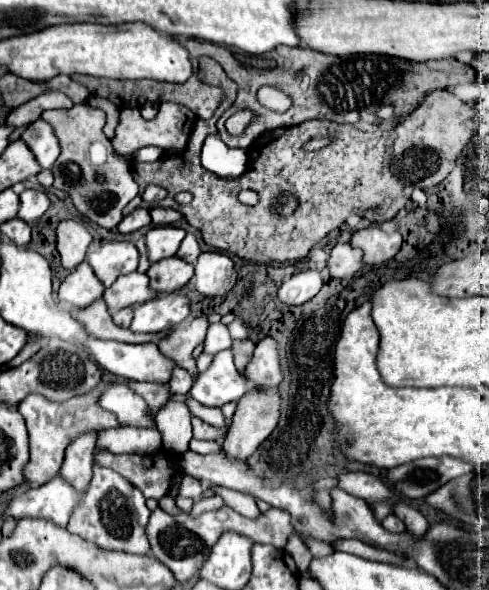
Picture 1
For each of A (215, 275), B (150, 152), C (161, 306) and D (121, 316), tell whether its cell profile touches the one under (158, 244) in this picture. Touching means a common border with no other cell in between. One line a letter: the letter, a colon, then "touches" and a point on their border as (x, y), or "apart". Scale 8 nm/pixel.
A: apart
B: apart
C: apart
D: apart

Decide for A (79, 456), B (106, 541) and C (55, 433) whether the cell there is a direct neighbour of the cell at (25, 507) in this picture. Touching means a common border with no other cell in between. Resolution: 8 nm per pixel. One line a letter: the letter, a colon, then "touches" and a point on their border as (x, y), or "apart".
A: touches (70, 484)
B: touches (73, 509)
C: touches (44, 482)

